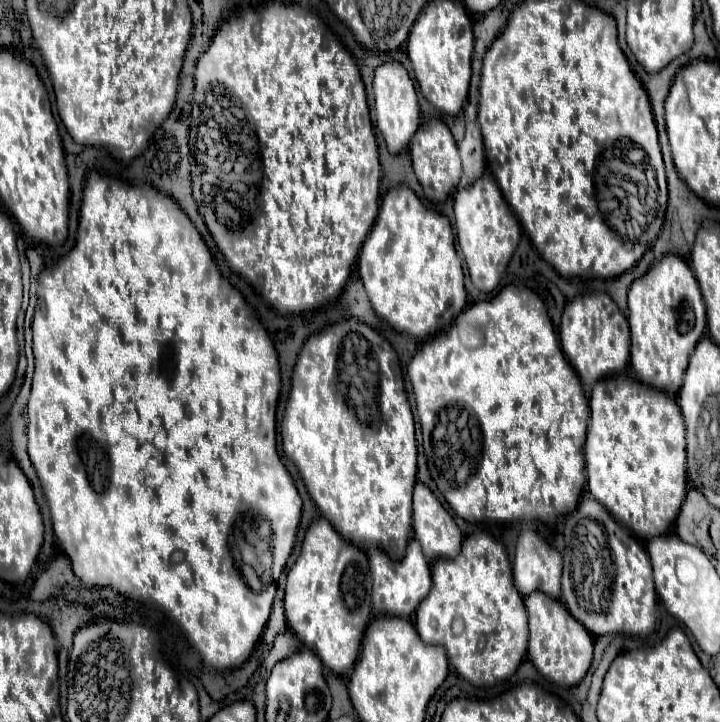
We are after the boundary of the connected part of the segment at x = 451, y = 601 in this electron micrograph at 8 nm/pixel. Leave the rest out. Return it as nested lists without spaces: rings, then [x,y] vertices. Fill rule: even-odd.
[[[467,536],[459,556],[453,560],[437,558],[431,564],[433,588],[429,596],[419,604],[415,614],[415,628],[425,644],[441,644],[447,650],[449,662],[455,666],[459,676],[475,686],[489,684],[493,680],[507,680],[515,674],[527,654],[528,615],[523,596],[513,584],[511,562],[505,546],[493,536]]]

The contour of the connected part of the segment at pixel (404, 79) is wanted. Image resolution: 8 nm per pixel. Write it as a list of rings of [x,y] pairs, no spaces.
[[[387,62],[375,70],[375,80],[373,80],[373,90],[375,90],[375,112],[377,112],[377,128],[381,130],[385,144],[389,152],[397,154],[401,152],[409,140],[413,138],[421,116],[419,116],[419,106],[417,106],[417,92],[415,84],[409,78],[409,72],[401,62]]]

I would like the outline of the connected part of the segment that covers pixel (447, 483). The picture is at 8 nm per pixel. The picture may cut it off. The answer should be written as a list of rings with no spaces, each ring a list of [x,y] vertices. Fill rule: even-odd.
[[[505,286],[493,300],[475,302],[469,304],[451,324],[447,332],[441,332],[437,336],[427,340],[413,356],[409,364],[409,378],[415,392],[415,404],[421,418],[421,430],[423,430],[423,448],[429,464],[429,472],[439,488],[439,492],[445,496],[449,506],[455,510],[457,516],[461,516],[467,522],[481,522],[485,518],[493,520],[543,520],[547,524],[553,524],[563,514],[569,514],[579,500],[579,494],[585,484],[585,460],[583,460],[583,447],[585,444],[585,428],[589,422],[589,404],[583,394],[579,376],[573,372],[573,366],[565,360],[565,354],[561,352],[559,340],[555,336],[551,318],[547,314],[547,308],[543,300],[525,286]]]

